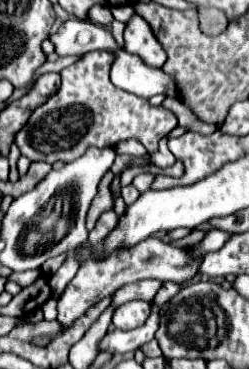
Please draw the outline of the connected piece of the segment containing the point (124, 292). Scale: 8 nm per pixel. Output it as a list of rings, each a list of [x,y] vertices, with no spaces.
[[[143,279],[133,283],[133,285],[121,287],[113,295],[113,305],[119,307],[119,305],[123,305],[127,301],[135,301],[135,299],[141,299],[141,301],[151,303],[153,297],[155,297],[155,293],[159,291],[159,287],[161,287],[161,282],[155,279]]]

